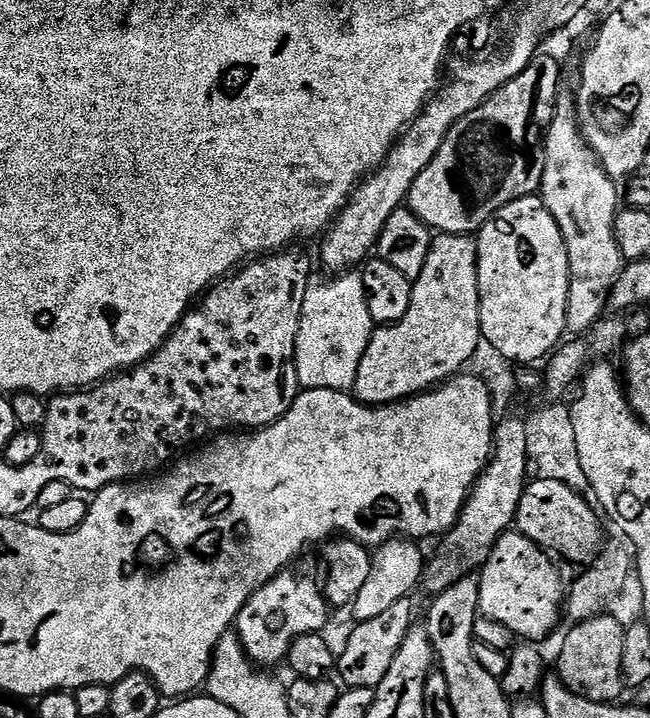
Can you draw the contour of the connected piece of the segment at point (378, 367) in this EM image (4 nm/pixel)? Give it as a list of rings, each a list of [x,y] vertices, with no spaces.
[[[440,234],[433,239],[430,246],[430,254],[426,254],[426,266],[422,266],[422,274],[418,274],[418,278],[412,285],[412,297],[410,298],[410,310],[406,310],[406,314],[398,322],[393,324],[385,324],[377,327],[373,331],[370,342],[366,346],[366,354],[362,354],[362,362],[358,362],[358,378],[354,378],[354,386],[351,391],[357,400],[363,401],[364,404],[373,406],[378,404],[391,404],[397,400],[405,399],[422,392],[427,392],[441,384],[445,380],[451,379],[461,371],[463,364],[467,365],[475,354],[475,347],[481,338],[480,334],[480,287],[478,286],[478,266],[476,265],[476,245],[477,241],[471,235],[453,235]]]

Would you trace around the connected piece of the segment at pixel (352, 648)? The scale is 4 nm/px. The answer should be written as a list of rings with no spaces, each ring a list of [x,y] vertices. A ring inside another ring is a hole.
[[[403,598],[393,605],[386,606],[384,610],[378,614],[374,614],[369,620],[359,621],[355,626],[356,629],[349,634],[344,640],[344,645],[338,648],[338,655],[334,660],[334,668],[338,673],[340,671],[339,679],[345,680],[345,685],[348,688],[370,688],[375,690],[375,688],[382,682],[382,678],[386,678],[386,670],[390,670],[390,662],[394,662],[394,654],[398,654],[398,650],[402,646],[402,642],[408,629],[412,626],[414,622],[414,617],[412,617],[412,604],[411,599]]]

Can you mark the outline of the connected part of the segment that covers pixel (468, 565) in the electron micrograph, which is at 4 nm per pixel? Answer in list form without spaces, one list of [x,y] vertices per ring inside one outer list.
[[[505,415],[503,417],[505,420],[495,425],[492,456],[489,457],[484,471],[473,484],[468,500],[465,501],[464,508],[456,519],[456,524],[449,532],[443,533],[436,557],[433,560],[431,557],[427,561],[422,575],[422,586],[424,584],[428,594],[435,594],[449,588],[455,580],[469,573],[472,567],[475,569],[483,565],[500,535],[515,525],[516,511],[522,502],[524,486],[530,480],[530,475],[528,476],[530,453],[527,448],[525,417],[512,415]]]

